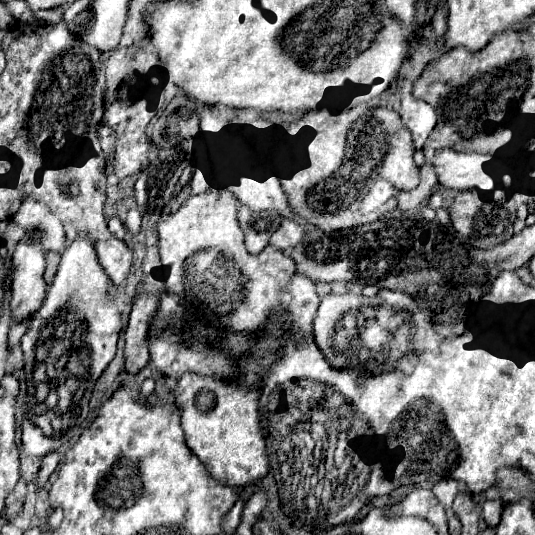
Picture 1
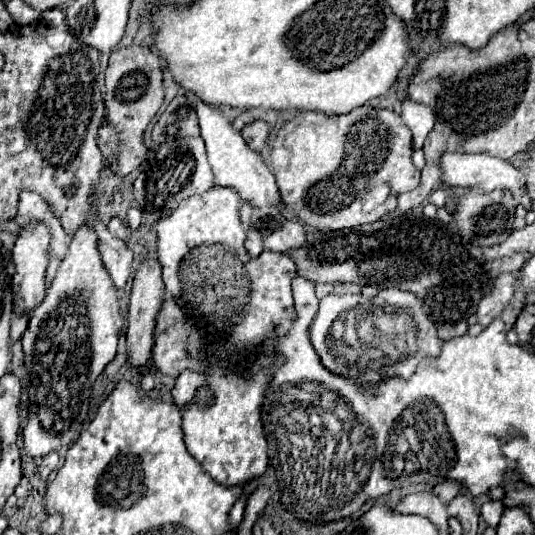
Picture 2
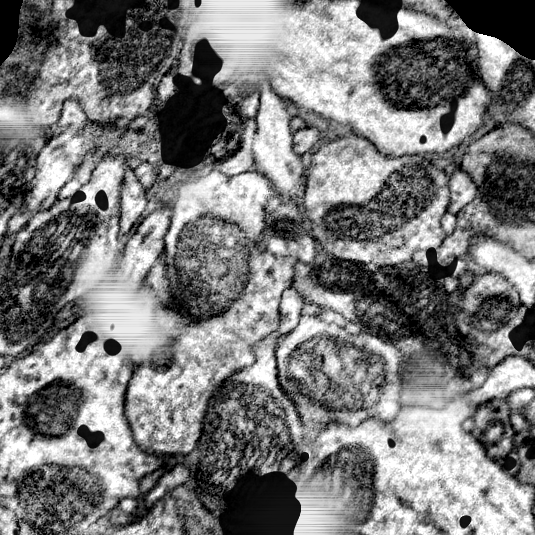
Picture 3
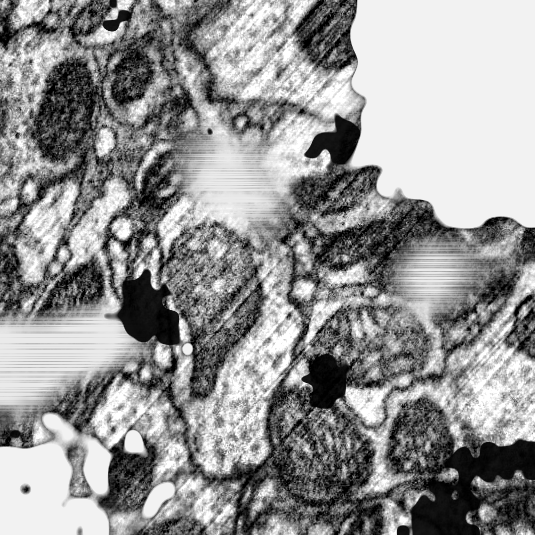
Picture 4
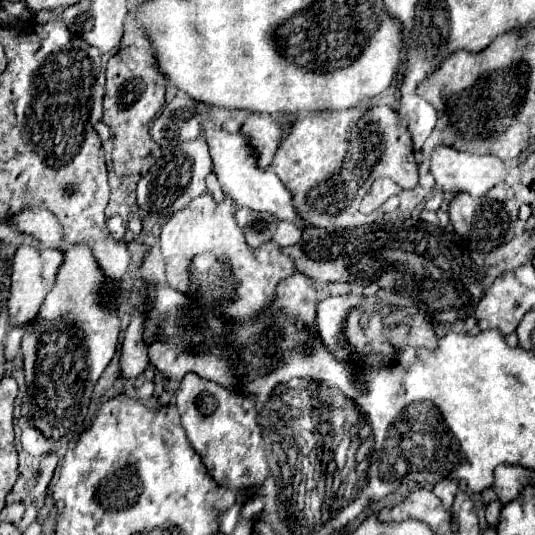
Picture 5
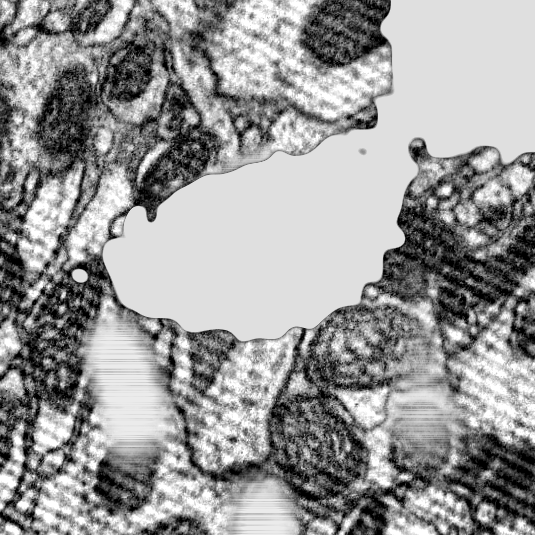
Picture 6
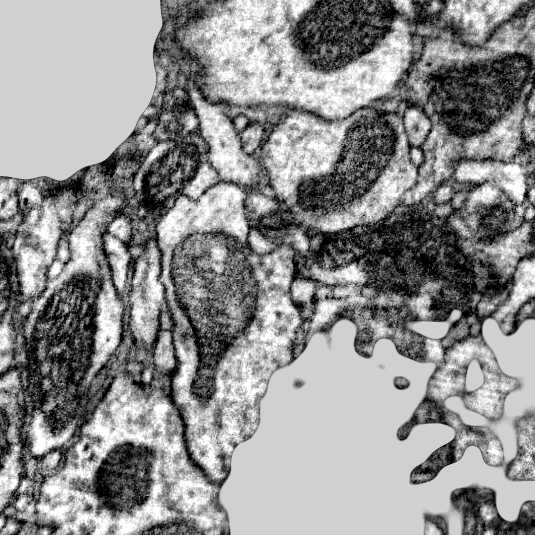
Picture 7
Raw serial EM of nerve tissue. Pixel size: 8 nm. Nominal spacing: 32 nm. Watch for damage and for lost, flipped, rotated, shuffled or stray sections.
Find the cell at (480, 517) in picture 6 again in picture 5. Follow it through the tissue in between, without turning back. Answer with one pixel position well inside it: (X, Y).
(493, 509)

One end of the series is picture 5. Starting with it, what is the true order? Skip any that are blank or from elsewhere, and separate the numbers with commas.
5, 1, 2, 3, 7, 4, 6

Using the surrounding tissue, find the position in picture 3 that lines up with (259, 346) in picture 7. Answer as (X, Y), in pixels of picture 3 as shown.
(230, 337)

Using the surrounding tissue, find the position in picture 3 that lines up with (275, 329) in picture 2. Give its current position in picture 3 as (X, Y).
(251, 327)

